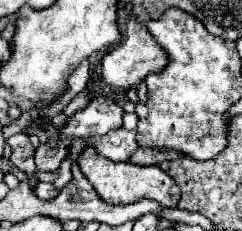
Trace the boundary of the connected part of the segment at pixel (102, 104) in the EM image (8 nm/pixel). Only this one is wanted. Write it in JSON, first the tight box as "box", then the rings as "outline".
{"box":[64,95,124,137],"outline":[[[96,95],[86,109],[72,115],[66,123],[64,135],[88,137],[88,135],[104,135],[110,129],[122,127],[124,111],[114,97]]]}

